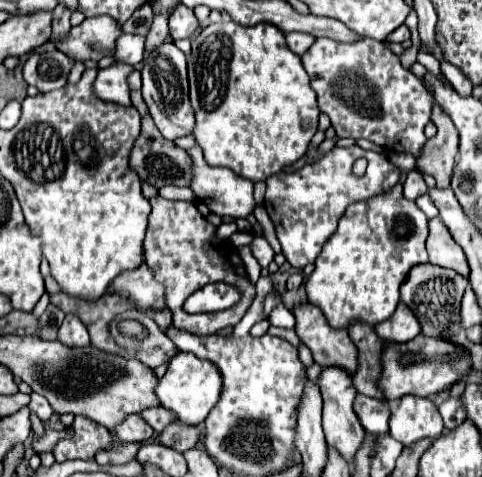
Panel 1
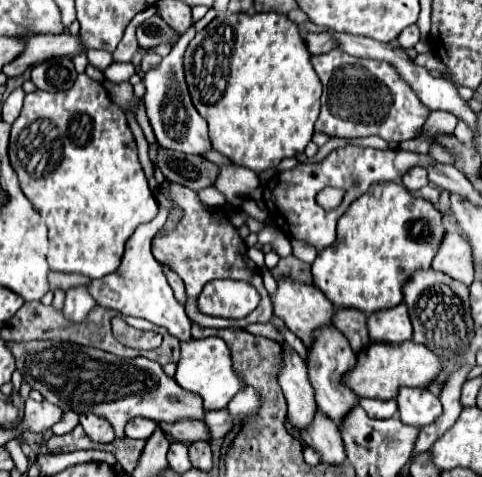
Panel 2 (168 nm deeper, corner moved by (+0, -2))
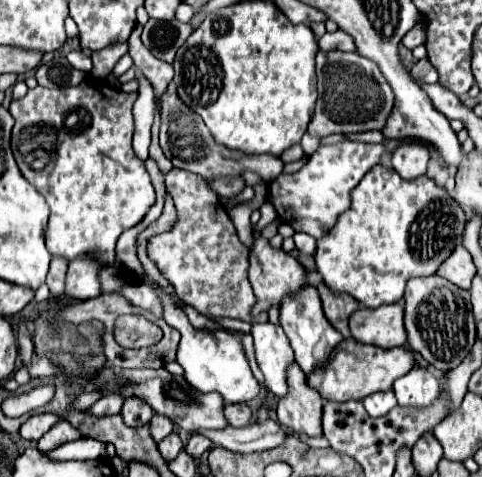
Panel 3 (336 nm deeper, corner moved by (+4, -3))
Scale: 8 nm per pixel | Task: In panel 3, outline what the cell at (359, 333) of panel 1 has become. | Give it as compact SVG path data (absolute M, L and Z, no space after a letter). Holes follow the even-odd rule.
M324 283L318 285L318 293L322 299L324 315L330 321L330 325L336 331L340 331L344 337L350 337L348 317L360 307L360 303L356 303L356 299L352 299L350 295L332 295L332 291L328 291L328 287L324 287Z

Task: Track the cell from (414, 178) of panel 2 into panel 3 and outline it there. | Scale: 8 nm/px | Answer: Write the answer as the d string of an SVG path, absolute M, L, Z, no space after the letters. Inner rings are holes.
M400 143L392 151L392 167L402 179L416 179L426 173L430 149L424 143Z

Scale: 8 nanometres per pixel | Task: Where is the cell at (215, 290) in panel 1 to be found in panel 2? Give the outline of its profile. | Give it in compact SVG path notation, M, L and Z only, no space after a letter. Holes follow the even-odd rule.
M212 280L198 296L198 310L208 316L244 318L260 302L258 292L248 282Z

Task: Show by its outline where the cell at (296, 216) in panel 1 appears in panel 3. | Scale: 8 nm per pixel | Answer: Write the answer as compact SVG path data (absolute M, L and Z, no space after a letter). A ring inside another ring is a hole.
M338 141L336 145L320 145L298 173L280 175L268 185L268 199L276 207L280 221L292 225L294 231L320 239L332 229L336 217L350 207L350 191L374 165L382 163L384 153L386 149L374 143Z

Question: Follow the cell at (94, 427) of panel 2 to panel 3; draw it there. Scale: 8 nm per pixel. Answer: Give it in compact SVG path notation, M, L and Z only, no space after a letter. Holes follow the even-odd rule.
M104 395L100 401L96 401L90 407L90 413L96 417L106 417L106 415L116 415L122 409L124 399L120 399L120 395Z

